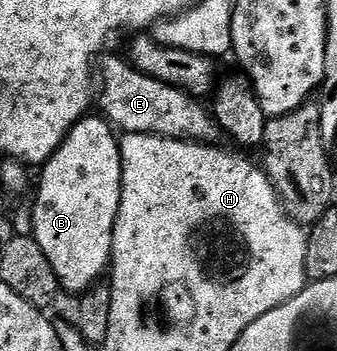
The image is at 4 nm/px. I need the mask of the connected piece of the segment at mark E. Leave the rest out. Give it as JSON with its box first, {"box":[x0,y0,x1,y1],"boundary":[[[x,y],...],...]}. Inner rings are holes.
{"box":[97,53,221,145],"boundary":[[[104,53],[97,59],[97,107],[100,107],[102,118],[111,124],[112,128],[129,135],[159,135],[162,139],[186,139],[188,143],[205,143],[215,145],[220,142],[221,132],[216,124],[215,116],[210,110],[203,108],[200,100],[176,87],[165,85],[148,75],[142,75],[137,68],[132,67],[126,58]]]}

